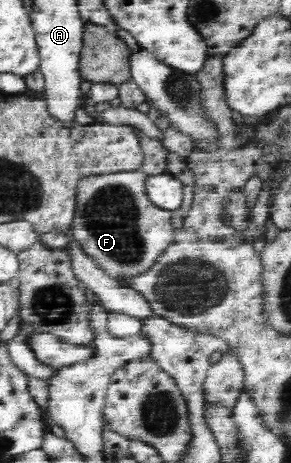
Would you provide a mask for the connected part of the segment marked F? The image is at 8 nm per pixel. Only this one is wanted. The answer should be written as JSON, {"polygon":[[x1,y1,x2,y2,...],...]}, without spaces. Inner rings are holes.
{"polygon":[[132,169,128,172,113,172,105,175,92,175,80,180,78,196,76,196,76,210,71,224,73,237,81,242,81,247,88,257,94,260,100,271,108,277,124,283,128,279,144,274,153,267,159,256,174,242,176,229,170,225,172,211,154,206,146,193,146,182,150,174,141,169]]}

